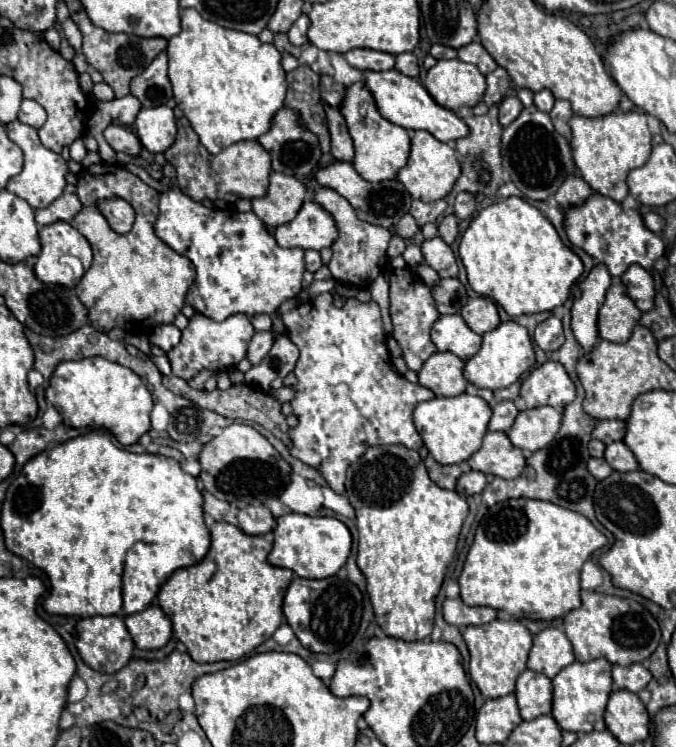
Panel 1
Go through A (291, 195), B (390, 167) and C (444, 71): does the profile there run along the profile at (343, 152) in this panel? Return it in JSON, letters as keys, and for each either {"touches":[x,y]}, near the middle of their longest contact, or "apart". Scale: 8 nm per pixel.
{"A":"apart","B":{"touches":[348,133]},"C":"apart"}

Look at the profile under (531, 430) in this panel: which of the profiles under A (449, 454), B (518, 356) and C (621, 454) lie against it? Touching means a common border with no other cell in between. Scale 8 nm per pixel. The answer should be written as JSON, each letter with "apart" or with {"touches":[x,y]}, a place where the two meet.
{"A":"apart","B":"apart","C":"apart"}

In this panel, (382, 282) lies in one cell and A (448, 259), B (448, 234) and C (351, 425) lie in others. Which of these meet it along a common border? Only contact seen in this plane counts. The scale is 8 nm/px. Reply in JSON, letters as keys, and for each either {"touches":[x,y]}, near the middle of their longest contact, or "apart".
{"A":"apart","B":"apart","C":{"touches":[380,317]}}

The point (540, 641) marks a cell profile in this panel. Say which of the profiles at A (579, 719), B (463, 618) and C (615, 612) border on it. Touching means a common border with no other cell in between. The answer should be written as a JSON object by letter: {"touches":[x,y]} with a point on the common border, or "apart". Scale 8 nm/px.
{"A":{"touches":[564,667]},"B":"apart","C":{"touches":[570,643]}}

